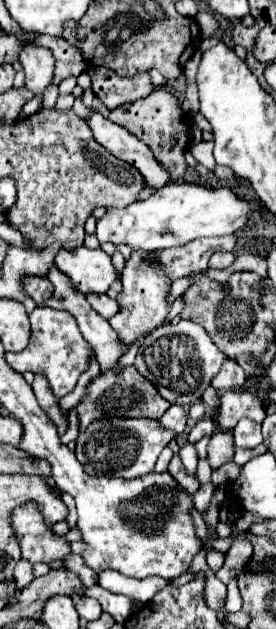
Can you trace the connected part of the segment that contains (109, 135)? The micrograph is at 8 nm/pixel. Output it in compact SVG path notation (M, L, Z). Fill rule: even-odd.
M91 111L85 121L91 127L97 143L101 143L117 159L131 163L143 173L147 187L161 189L163 185L169 183L169 173L161 165L157 165L151 149L135 135L121 129L121 125L105 119L97 111Z

